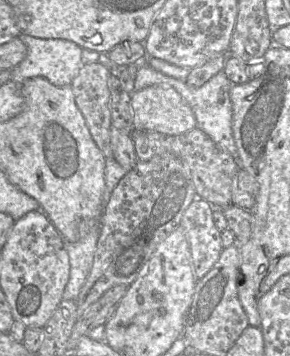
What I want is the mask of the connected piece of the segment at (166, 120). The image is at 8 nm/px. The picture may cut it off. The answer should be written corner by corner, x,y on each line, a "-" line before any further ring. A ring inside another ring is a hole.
152,85
131,95
136,130
178,135
196,127
193,110
171,86

